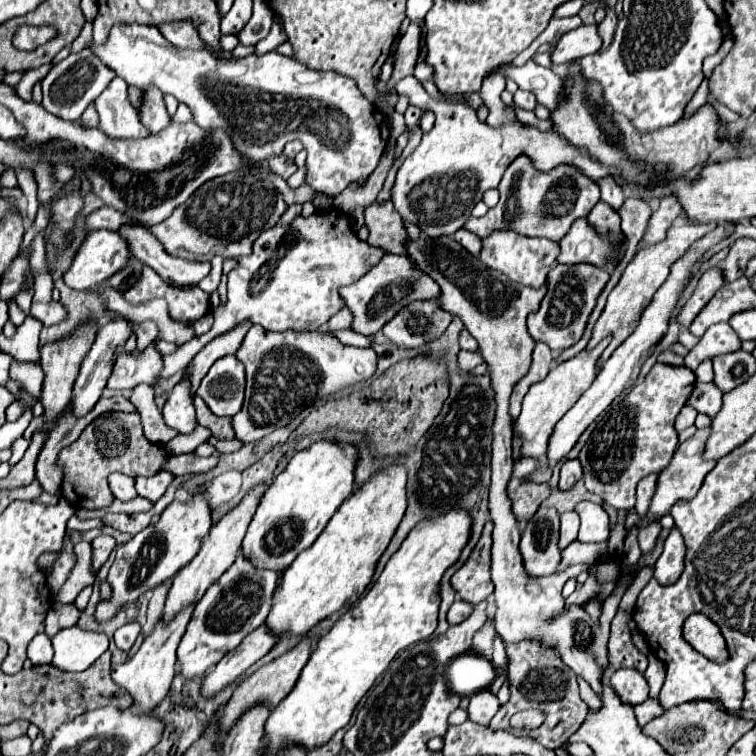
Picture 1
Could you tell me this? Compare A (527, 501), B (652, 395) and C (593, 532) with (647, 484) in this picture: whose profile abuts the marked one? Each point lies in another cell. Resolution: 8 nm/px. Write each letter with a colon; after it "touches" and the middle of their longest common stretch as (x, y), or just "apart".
A: apart
B: touches (637, 484)
C: apart

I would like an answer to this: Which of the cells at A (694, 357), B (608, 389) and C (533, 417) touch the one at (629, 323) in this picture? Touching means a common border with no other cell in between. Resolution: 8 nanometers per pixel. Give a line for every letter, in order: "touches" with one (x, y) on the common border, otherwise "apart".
A: apart
B: touches (653, 295)
C: touches (604, 349)

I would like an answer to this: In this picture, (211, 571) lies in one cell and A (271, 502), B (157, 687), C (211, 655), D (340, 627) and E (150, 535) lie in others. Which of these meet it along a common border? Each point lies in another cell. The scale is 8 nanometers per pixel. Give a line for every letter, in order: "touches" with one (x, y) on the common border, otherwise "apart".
A: touches (252, 517)
B: touches (177, 613)
C: touches (217, 578)
D: apart
E: touches (197, 552)

